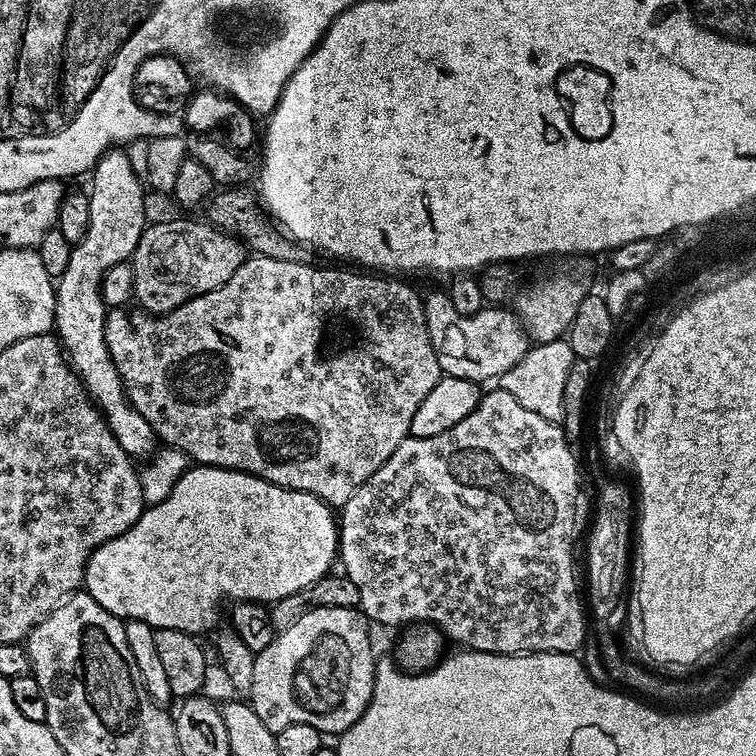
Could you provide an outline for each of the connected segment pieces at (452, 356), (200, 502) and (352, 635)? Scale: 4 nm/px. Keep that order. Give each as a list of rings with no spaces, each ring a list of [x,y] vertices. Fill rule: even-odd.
[[[447,291],[423,297],[427,330],[445,376],[477,382],[495,381],[510,366],[518,366],[530,347],[530,337],[515,311],[504,306],[481,306],[474,313],[459,312]]]
[[[189,466],[178,478],[178,482],[170,490],[170,494],[165,500],[145,507],[143,514],[138,518],[138,522],[134,522],[134,526],[130,526],[130,530],[126,530],[118,538],[114,538],[92,551],[88,565],[84,567],[82,588],[90,598],[94,598],[94,602],[98,602],[98,606],[102,606],[102,610],[119,616],[123,621],[137,620],[138,622],[146,622],[155,629],[182,630],[189,632],[192,636],[199,637],[200,632],[208,632],[212,627],[215,629],[221,623],[221,621],[219,622],[220,603],[223,600],[228,600],[227,602],[253,600],[259,604],[271,606],[277,600],[286,598],[290,594],[298,594],[298,590],[306,590],[306,586],[318,582],[323,576],[327,576],[333,571],[332,563],[334,565],[337,563],[339,547],[340,534],[337,517],[334,515],[333,509],[314,494],[283,488],[257,476],[251,476],[249,472],[239,472],[233,468]]]
[[[359,607],[315,608],[310,614],[302,614],[294,626],[276,632],[270,646],[262,653],[262,684],[264,680],[264,708],[262,715],[272,732],[294,726],[294,722],[306,722],[322,734],[345,732],[370,706],[374,694],[377,653],[372,653],[372,640],[368,637],[370,621]]]

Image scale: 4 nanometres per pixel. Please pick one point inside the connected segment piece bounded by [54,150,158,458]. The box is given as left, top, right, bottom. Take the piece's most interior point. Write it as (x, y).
(117, 223)

